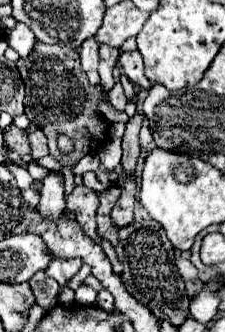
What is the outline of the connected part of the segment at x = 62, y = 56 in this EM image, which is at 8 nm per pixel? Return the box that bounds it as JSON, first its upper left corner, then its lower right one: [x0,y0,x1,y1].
[17,43,109,167]

